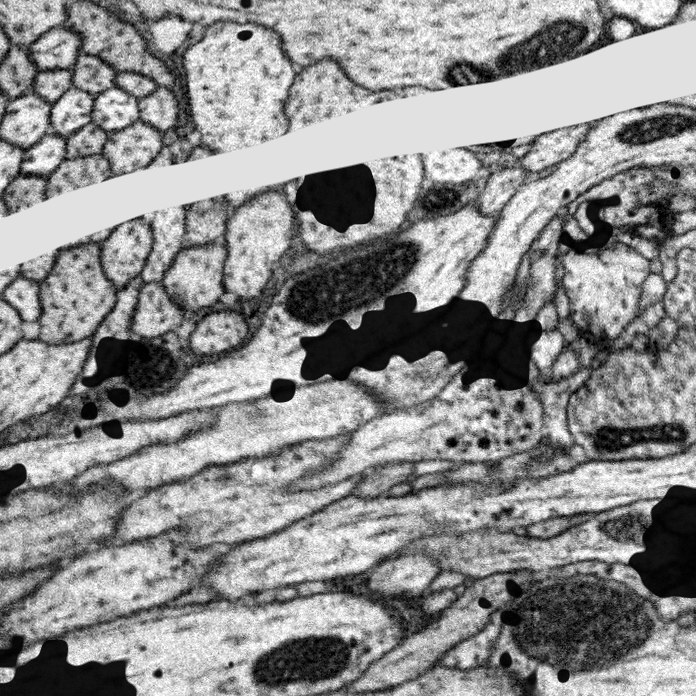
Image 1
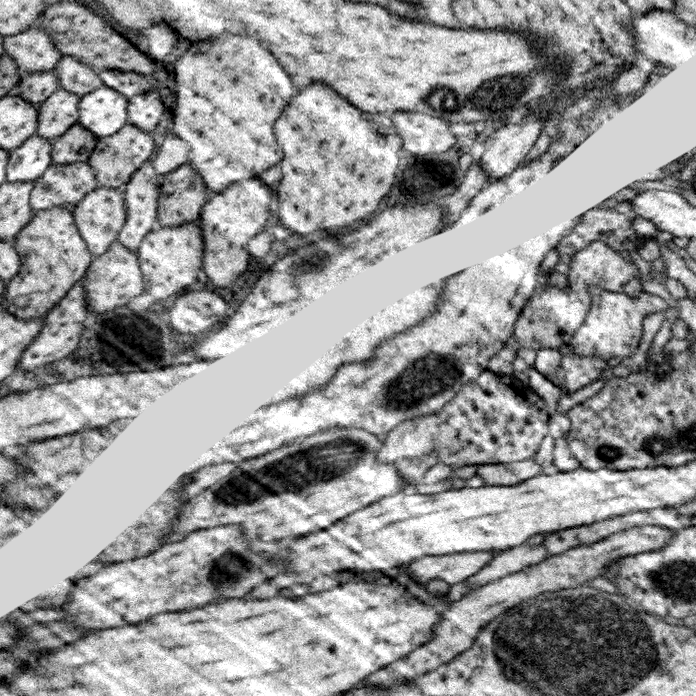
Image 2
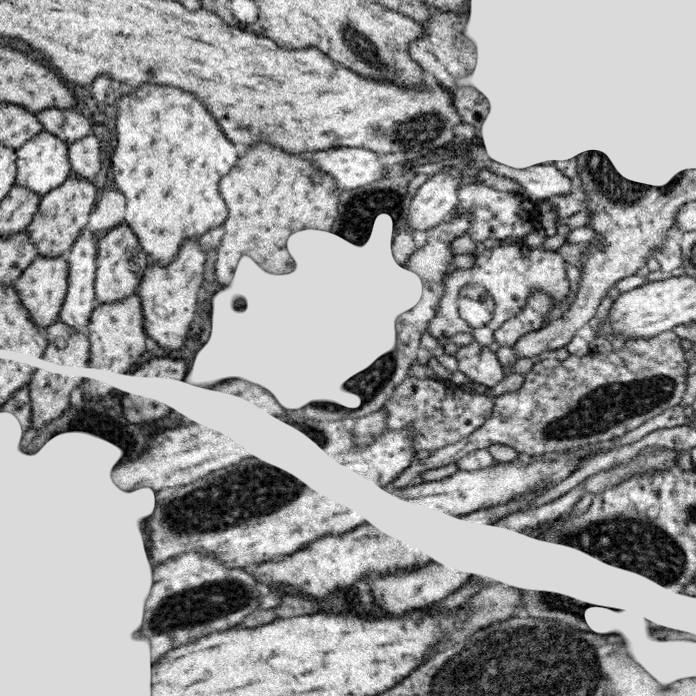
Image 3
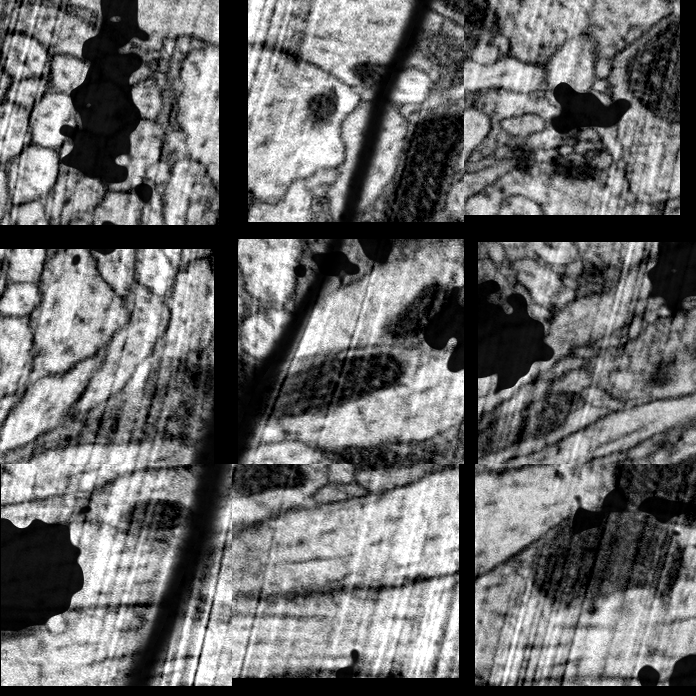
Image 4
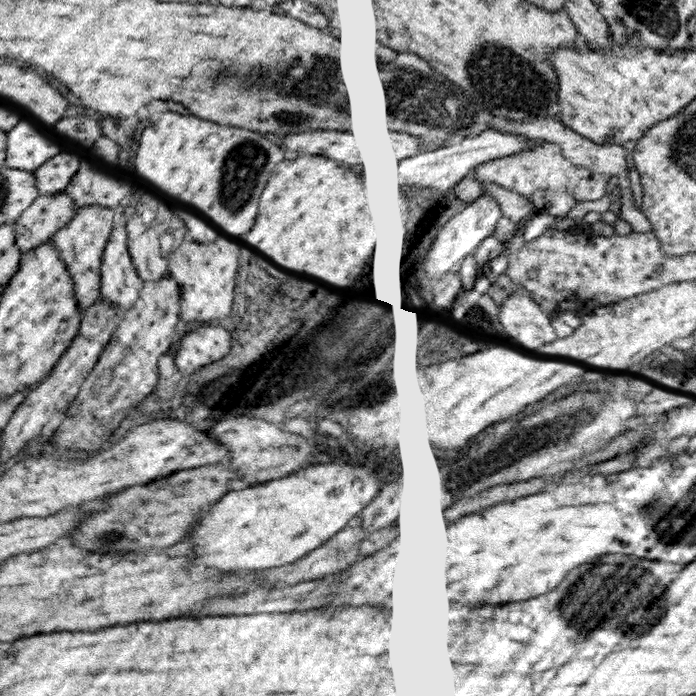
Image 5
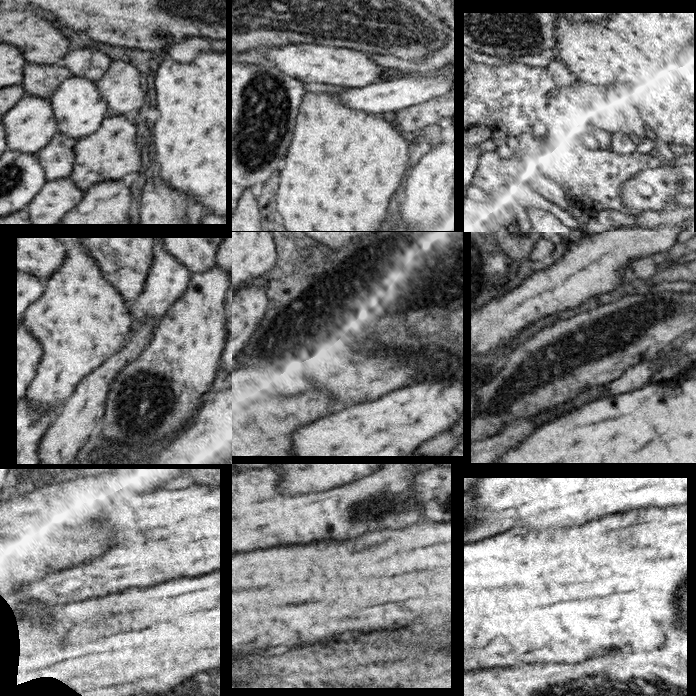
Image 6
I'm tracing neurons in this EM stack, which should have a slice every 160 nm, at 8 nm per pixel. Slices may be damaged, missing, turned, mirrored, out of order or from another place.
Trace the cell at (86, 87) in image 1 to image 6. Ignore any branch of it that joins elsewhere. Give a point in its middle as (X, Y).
(42, 80)

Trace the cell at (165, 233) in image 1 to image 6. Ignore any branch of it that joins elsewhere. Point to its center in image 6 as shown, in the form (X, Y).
(169, 280)

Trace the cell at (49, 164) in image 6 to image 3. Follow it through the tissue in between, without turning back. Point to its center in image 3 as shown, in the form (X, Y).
(18, 209)

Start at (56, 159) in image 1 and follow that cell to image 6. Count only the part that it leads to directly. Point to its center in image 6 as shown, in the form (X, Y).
(11, 185)

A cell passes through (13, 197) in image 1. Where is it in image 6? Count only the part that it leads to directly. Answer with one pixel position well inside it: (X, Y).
(39, 252)

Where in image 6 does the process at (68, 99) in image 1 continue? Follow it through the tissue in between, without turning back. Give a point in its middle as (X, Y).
(31, 126)

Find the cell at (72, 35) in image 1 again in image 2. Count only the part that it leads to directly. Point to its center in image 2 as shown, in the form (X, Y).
(37, 51)

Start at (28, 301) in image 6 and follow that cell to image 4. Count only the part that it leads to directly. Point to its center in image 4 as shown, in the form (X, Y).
(22, 299)

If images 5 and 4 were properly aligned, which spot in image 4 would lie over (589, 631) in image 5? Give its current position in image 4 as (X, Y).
(583, 592)

